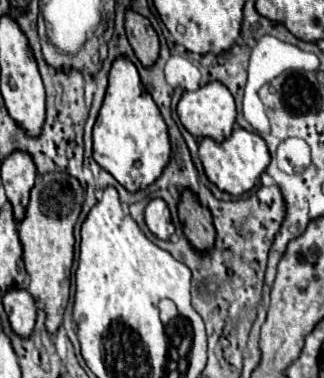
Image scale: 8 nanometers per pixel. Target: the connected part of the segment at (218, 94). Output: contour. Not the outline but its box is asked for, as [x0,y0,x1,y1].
[178,81,236,143]

